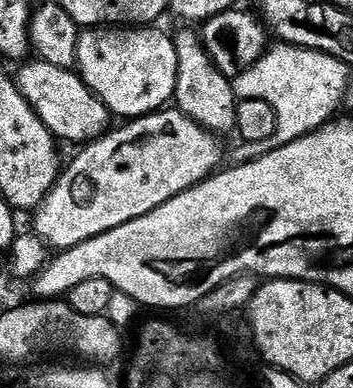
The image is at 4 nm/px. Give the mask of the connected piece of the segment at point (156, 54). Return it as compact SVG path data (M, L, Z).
M87 27L79 34L77 72L116 118L145 117L168 106L175 96L175 43L155 28L159 27Z

